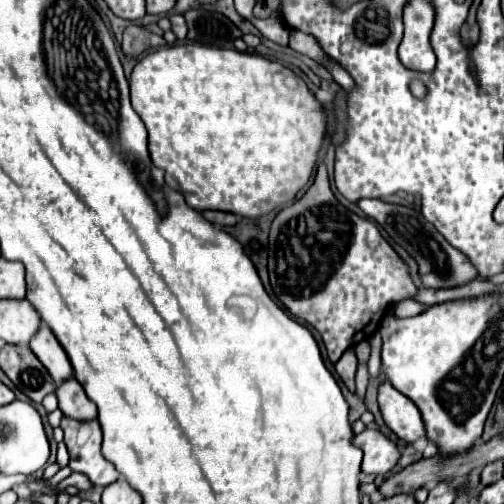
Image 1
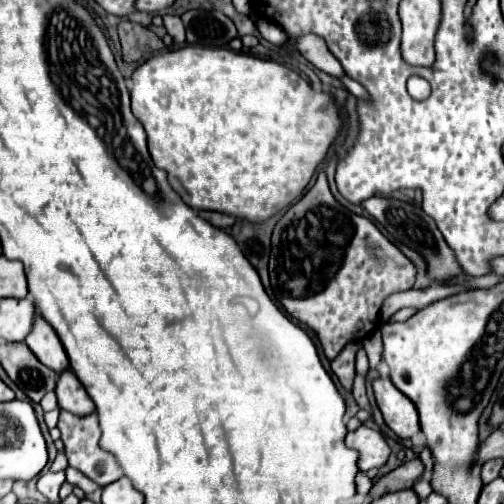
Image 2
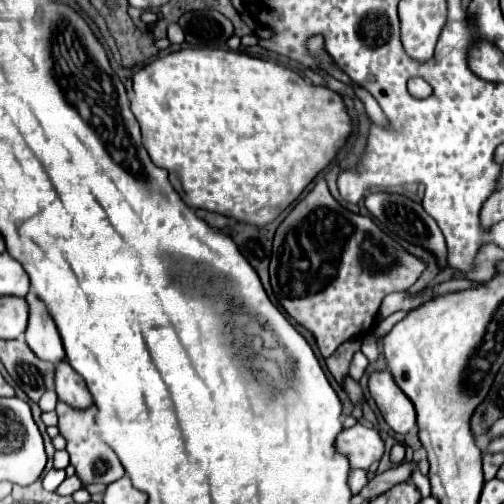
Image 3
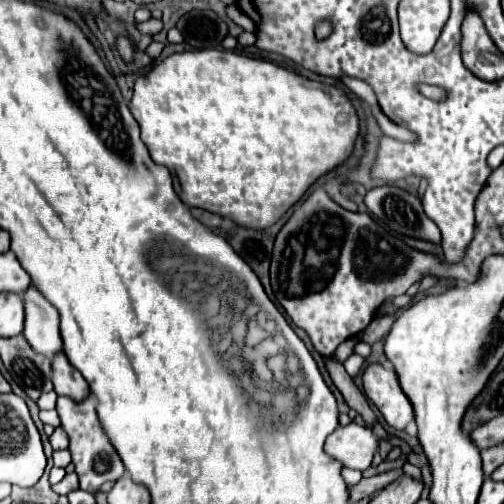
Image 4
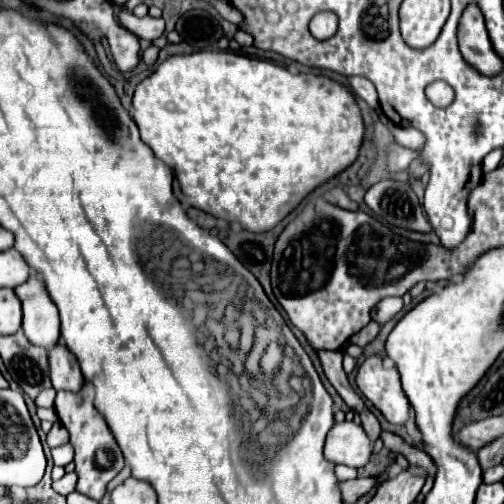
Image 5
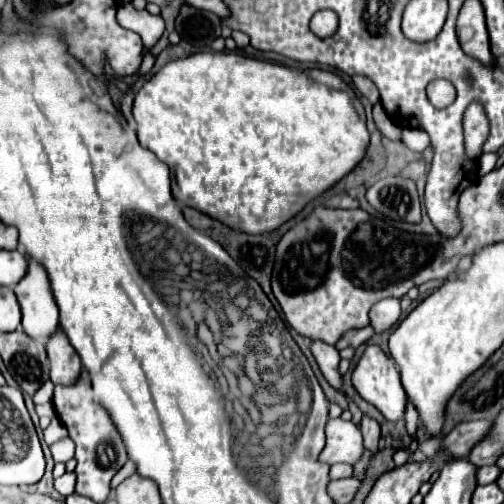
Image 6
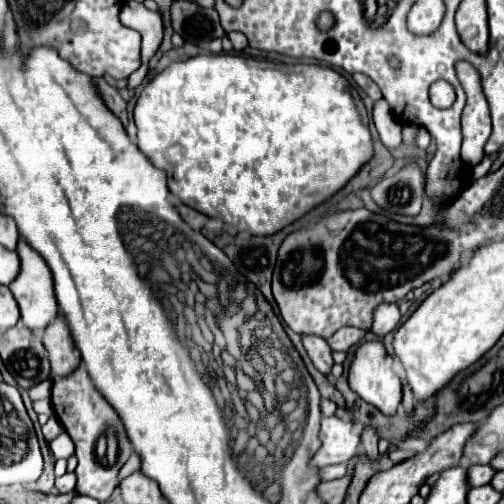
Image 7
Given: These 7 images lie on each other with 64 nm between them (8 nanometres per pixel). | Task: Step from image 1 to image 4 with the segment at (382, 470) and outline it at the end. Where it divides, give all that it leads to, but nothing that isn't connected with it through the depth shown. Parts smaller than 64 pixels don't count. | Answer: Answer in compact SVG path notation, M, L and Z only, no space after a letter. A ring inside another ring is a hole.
M348 424L340 426L332 436L326 440L326 452L340 460L346 468L356 468L356 470L366 470L372 464L372 458L378 450L378 438L376 434L358 424Z

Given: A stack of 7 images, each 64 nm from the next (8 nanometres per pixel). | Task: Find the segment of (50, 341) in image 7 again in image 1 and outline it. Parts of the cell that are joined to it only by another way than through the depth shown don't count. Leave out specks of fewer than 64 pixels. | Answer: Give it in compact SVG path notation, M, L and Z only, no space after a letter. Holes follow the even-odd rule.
M68 380L62 386L58 386L56 396L58 396L58 408L64 412L64 416L80 422L98 418L96 404L88 400L84 388L76 380Z

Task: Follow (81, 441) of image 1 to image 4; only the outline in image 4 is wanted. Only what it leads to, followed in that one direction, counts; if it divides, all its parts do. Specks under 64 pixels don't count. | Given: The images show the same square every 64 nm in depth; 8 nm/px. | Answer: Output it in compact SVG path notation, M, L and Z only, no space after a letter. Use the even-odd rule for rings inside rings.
M90 394L84 402L74 402L70 398L60 396L56 410L60 416L62 428L70 438L68 450L72 454L72 464L76 466L76 474L80 478L80 488L94 492L100 484L118 480L124 474L124 464L116 454L116 450L112 448L112 444L108 442L108 438L104 436L104 430L100 428L100 422L96 416L96 398Z

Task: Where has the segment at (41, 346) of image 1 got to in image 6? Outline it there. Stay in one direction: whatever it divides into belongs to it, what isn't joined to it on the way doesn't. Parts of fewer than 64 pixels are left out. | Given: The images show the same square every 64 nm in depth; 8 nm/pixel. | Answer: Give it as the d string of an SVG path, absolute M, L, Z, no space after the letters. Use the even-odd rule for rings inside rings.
M30 262L28 276L14 288L22 308L22 328L34 338L46 342L58 330L58 308L50 292L48 276L40 264Z

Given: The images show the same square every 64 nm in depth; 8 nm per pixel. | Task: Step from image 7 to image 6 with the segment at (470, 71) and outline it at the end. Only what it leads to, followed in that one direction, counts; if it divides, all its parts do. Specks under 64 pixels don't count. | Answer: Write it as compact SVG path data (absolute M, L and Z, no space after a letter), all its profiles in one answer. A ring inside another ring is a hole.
M474 104L464 114L464 141L468 158L480 157L480 148L486 136L488 136L488 118L484 116L484 110L480 108L480 104Z

